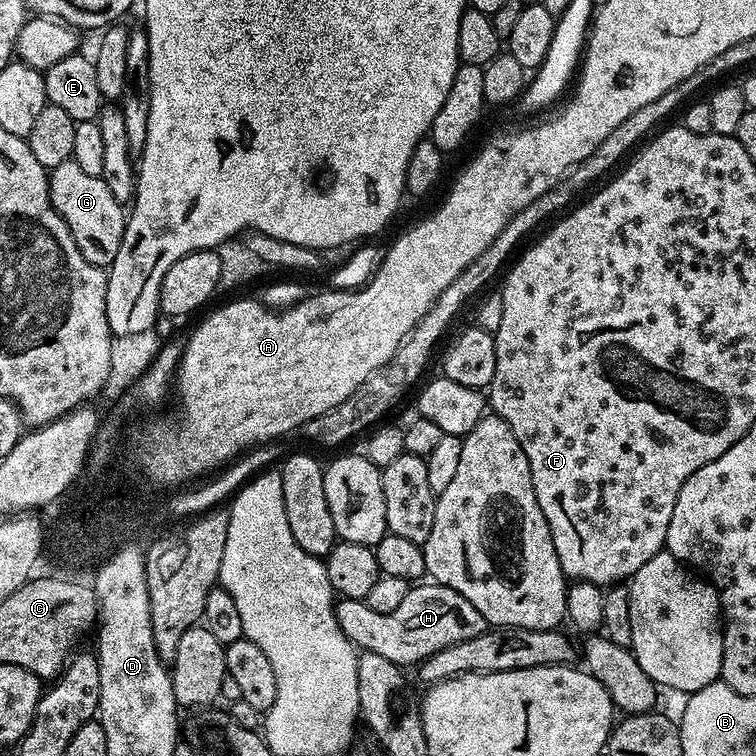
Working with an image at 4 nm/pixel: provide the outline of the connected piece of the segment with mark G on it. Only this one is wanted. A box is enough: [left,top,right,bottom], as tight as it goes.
[48,159,126,266]

